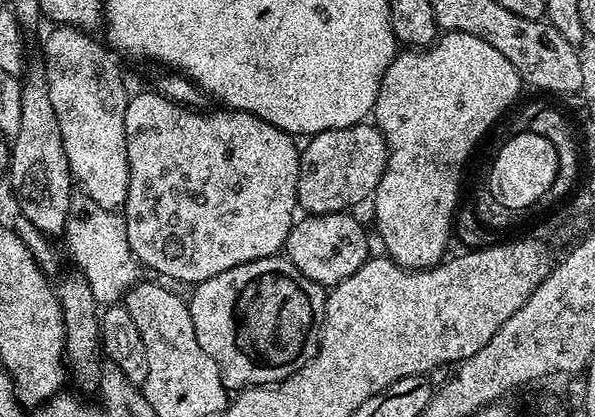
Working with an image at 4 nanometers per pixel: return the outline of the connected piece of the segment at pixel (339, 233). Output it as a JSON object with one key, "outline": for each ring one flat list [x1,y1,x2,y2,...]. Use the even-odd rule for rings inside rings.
{"outline":[[353,213,311,214,295,221,284,247,285,257,308,280,316,280,316,284,333,288,343,282,352,272,356,272,371,257,370,242,366,239,366,230,353,218]]}

